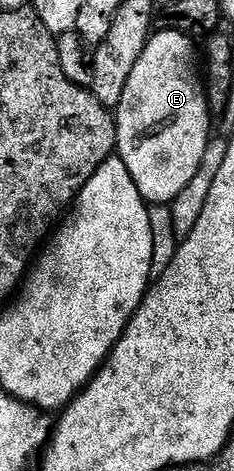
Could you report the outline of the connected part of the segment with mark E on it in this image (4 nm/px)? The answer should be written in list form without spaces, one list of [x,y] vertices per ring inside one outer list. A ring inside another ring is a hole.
[[[179,30],[151,33],[144,52],[140,52],[140,60],[136,60],[136,68],[132,68],[132,76],[128,76],[128,88],[124,88],[124,96],[116,111],[117,157],[124,160],[124,168],[128,168],[136,188],[140,188],[140,196],[147,204],[165,206],[174,203],[199,171],[205,146],[212,137],[210,101],[206,99],[200,58],[194,55],[194,46],[195,43]]]

